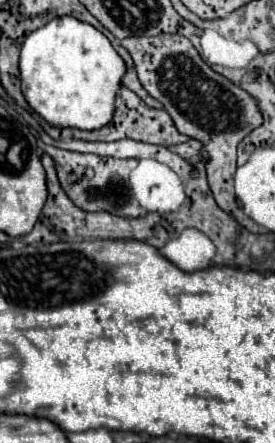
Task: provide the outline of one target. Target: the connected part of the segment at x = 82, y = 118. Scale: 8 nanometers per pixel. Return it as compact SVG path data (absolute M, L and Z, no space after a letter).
M72 16L54 18L32 32L20 52L22 94L30 108L54 128L100 130L114 118L116 94L122 88L126 64L110 40L92 24Z

